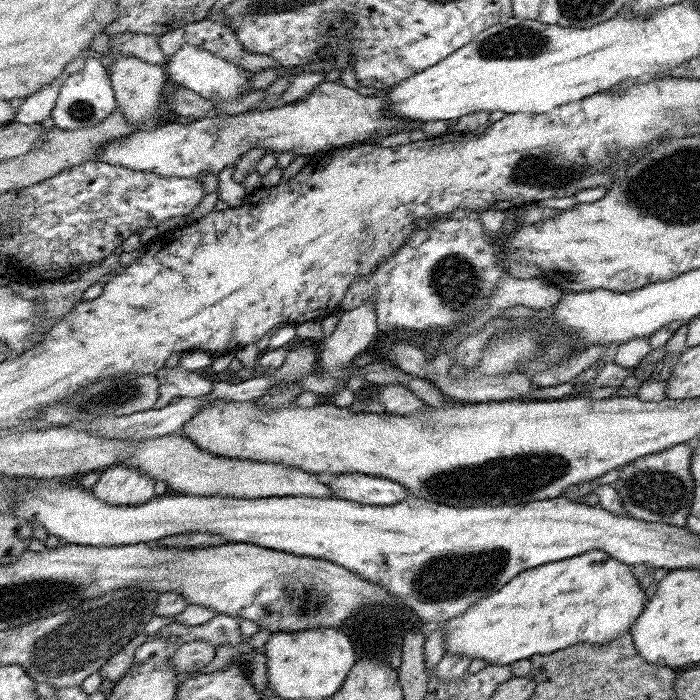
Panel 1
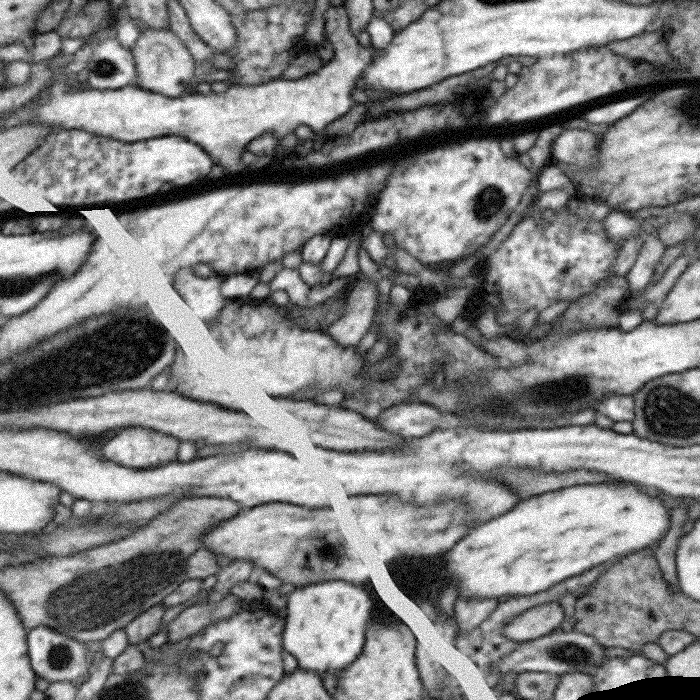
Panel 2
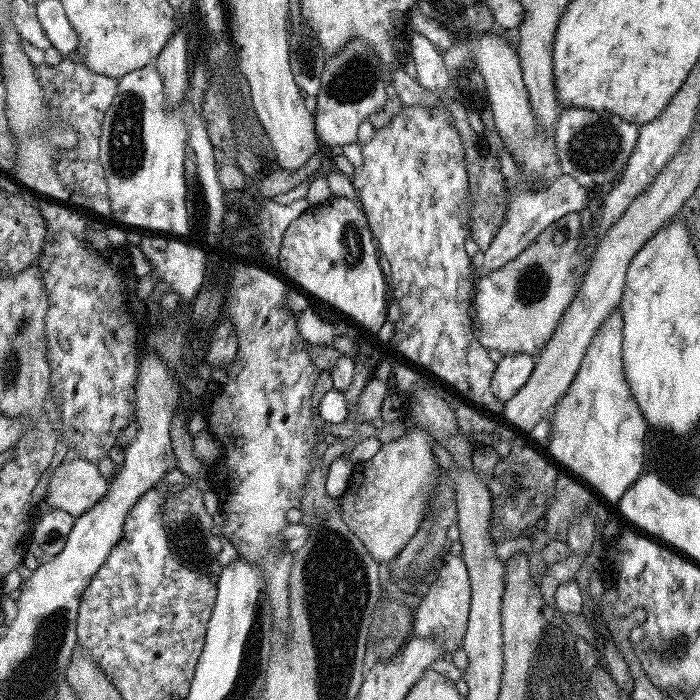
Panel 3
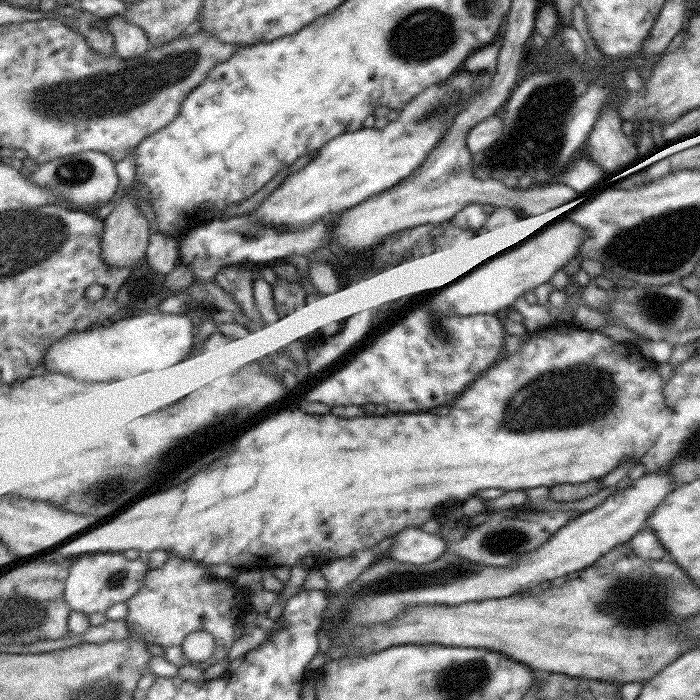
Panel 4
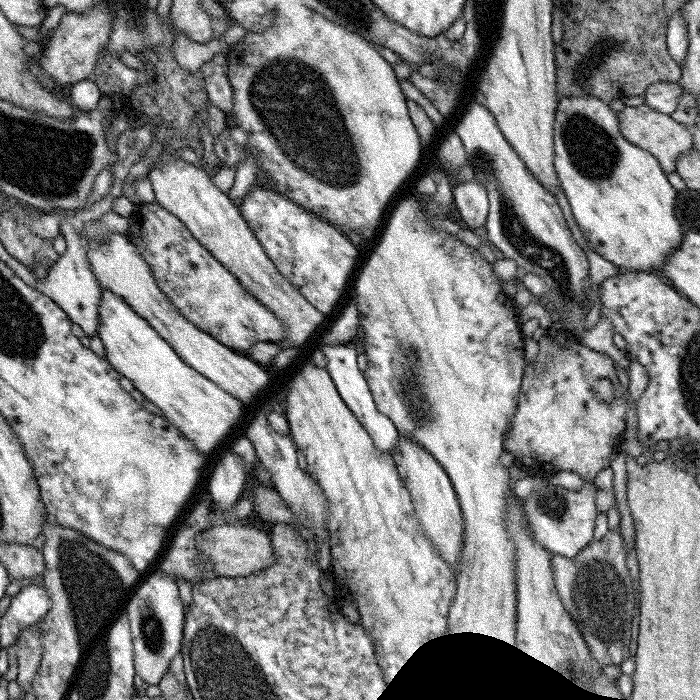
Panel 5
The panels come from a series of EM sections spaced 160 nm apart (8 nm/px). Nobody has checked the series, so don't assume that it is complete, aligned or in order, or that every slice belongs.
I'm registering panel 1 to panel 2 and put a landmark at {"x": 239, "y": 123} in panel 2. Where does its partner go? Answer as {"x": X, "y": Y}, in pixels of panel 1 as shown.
{"x": 215, "y": 156}

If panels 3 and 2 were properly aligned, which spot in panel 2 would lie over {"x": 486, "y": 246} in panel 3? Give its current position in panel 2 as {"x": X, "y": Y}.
{"x": 542, "y": 351}

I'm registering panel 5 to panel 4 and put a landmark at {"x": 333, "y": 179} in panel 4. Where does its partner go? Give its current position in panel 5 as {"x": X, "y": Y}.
{"x": 157, "y": 367}

